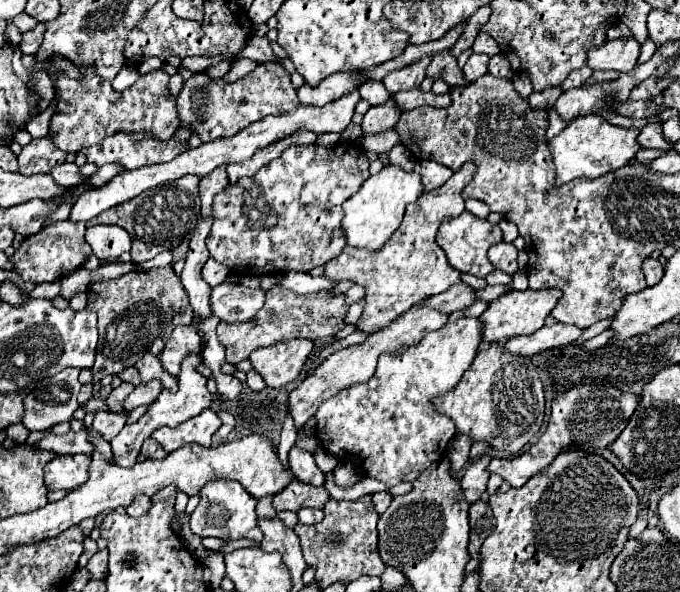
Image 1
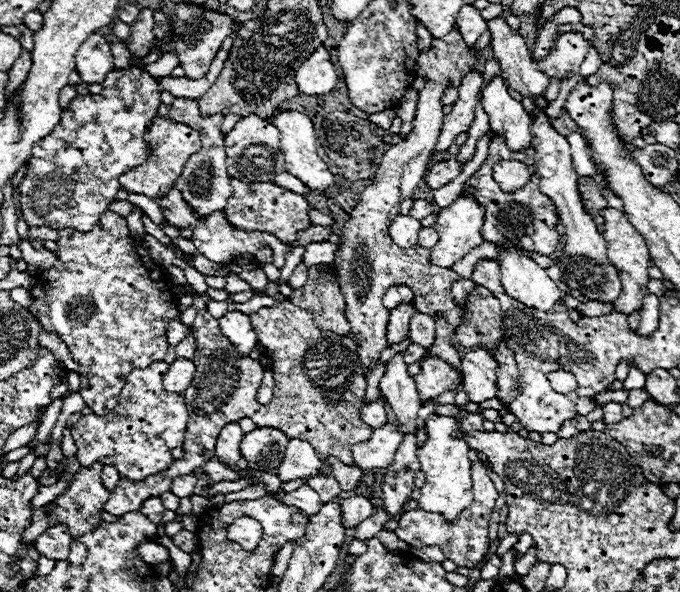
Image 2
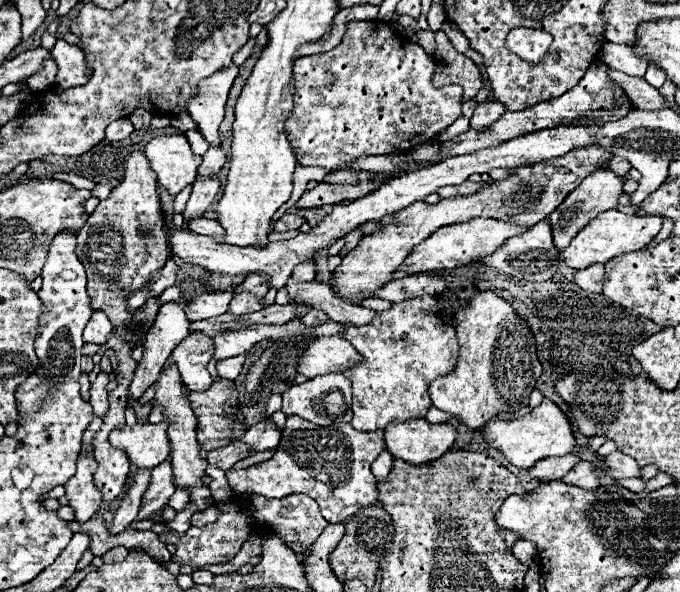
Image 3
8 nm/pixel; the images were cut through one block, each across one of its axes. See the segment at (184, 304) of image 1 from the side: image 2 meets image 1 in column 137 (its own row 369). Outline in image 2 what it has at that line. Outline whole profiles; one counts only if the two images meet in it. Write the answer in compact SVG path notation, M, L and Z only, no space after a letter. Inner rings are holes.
M292 302L260 308L250 314L250 318L252 328L258 332L258 342L270 358L276 386L272 404L260 406L256 416L252 416L254 424L258 428L276 428L288 432L292 438L308 440L324 462L328 456L336 456L344 460L344 464L354 464L350 448L356 442L368 440L372 434L372 428L360 420L368 382L358 372L360 358L356 342L348 336L318 330L312 314Z

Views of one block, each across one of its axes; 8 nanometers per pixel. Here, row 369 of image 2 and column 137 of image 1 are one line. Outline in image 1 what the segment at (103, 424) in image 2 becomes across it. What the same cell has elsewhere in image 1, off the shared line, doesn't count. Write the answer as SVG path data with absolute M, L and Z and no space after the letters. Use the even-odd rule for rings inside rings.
M180 128L170 142L160 142L150 134L114 134L104 140L100 146L92 146L86 152L88 162L104 166L108 162L118 162L128 170L140 168L146 164L162 164L176 158L184 152L184 142L190 138L190 132Z

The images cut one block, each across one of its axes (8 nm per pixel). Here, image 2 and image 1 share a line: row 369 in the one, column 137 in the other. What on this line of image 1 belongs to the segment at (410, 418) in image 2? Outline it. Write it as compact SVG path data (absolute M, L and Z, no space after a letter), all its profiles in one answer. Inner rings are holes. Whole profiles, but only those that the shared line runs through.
M152 380L152 382L148 382L148 384L138 384L138 386L134 388L134 392L124 400L124 410L130 412L130 410L134 410L134 408L138 408L138 406L152 404L152 402L158 398L160 392L162 392L160 380Z

